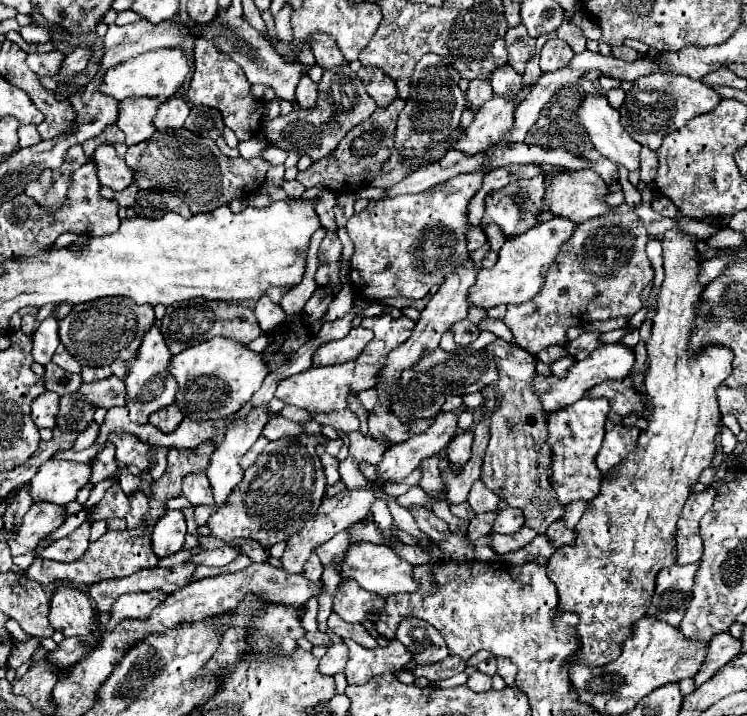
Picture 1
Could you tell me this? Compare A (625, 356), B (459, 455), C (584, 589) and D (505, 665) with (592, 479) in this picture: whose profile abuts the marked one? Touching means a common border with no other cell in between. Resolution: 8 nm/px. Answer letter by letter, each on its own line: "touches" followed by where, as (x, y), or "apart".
A: touches (565, 406)
B: apart
C: touches (599, 490)
D: apart

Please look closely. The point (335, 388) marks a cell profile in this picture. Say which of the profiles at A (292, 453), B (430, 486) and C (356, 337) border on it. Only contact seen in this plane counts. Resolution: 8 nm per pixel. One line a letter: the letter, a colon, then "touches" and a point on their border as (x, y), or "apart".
A: apart
B: apart
C: touches (337, 364)

